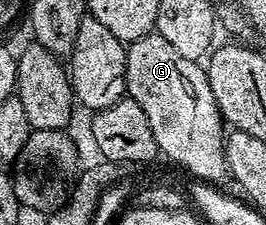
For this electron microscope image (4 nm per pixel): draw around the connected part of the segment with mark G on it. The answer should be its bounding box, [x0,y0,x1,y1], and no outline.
[126,30,227,185]

